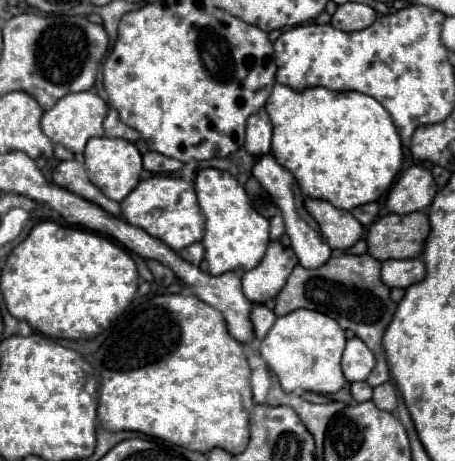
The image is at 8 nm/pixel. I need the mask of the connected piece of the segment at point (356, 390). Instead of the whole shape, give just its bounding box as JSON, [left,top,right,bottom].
[351,383,373,403]

